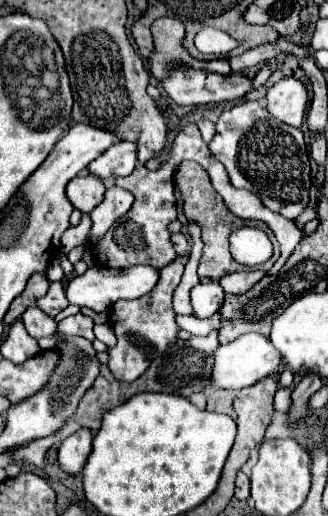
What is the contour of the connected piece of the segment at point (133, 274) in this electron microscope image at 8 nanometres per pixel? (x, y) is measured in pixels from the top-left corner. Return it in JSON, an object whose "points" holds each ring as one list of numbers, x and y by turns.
{"points":[[94,265,84,275,68,281,66,297,72,305,90,307,94,311,106,311,118,299,138,299,138,297,146,295,156,285,156,281,158,281,158,271,148,267,148,265,136,265,136,267,130,267,130,269,120,269,120,271]]}

